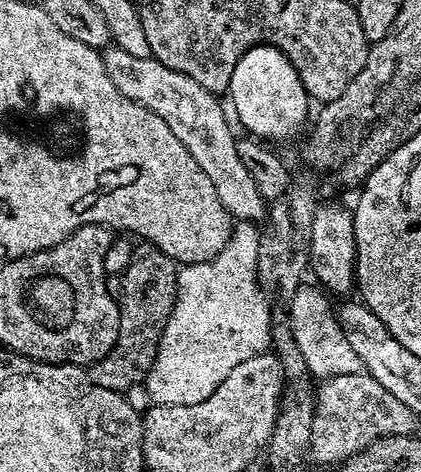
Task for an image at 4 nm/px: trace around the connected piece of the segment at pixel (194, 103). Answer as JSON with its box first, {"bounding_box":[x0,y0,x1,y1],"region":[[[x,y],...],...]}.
{"bounding_box":[101,44,265,222],"region":[[[114,44],[102,47],[101,53],[105,72],[109,72],[109,80],[113,80],[113,84],[117,84],[117,92],[121,92],[125,96],[129,96],[129,100],[149,108],[149,112],[161,116],[161,120],[165,120],[165,124],[169,124],[169,128],[173,128],[173,136],[177,136],[177,140],[181,140],[181,144],[185,144],[189,156],[193,156],[193,160],[197,160],[197,164],[209,176],[209,180],[213,180],[213,186],[217,188],[217,196],[221,196],[221,204],[225,204],[232,219],[241,222],[255,222],[259,220],[259,217],[262,219],[265,214],[265,200],[261,196],[261,192],[257,192],[257,184],[253,184],[253,176],[249,176],[249,172],[245,172],[245,164],[241,164],[241,156],[237,156],[235,147],[237,134],[231,131],[231,126],[227,123],[227,114],[223,111],[222,104],[219,103],[222,101],[205,88],[201,88],[201,84],[197,84],[197,80],[189,80],[189,76],[161,64],[153,57],[129,56],[129,52],[125,52]]]}

